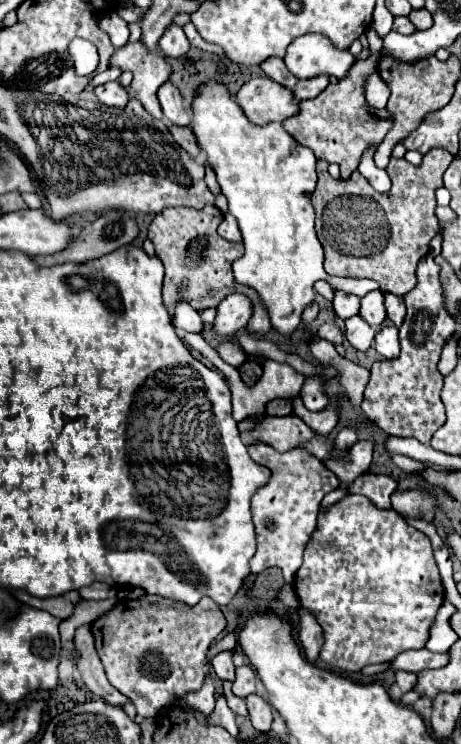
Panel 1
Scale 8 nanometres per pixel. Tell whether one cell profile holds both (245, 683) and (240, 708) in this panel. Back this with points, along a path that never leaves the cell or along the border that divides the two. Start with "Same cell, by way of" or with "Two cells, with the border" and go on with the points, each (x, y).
Two cells, with the border (233, 681), (232, 692), (234, 692), (236, 696), (245, 699)

